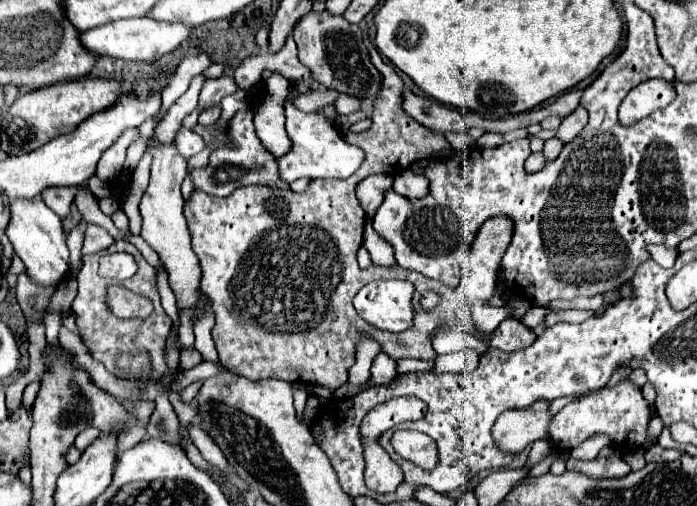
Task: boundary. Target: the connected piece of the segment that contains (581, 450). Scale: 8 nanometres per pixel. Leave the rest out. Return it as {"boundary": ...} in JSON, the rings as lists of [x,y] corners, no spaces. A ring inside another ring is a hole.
{"boundary":[[[594,434],[590,438],[584,440],[584,444],[580,444],[578,448],[574,448],[570,452],[572,458],[582,458],[582,460],[592,460],[598,456],[598,452],[610,444],[610,436],[606,434]]]}

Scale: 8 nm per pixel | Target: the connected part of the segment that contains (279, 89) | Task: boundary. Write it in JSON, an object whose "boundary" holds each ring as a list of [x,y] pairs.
{"boundary":[[[272,72],[266,88],[270,96],[256,110],[254,126],[256,126],[256,136],[260,138],[260,142],[266,148],[270,148],[270,152],[276,158],[280,158],[292,148],[292,142],[284,128],[284,100],[288,90],[288,78],[278,72]]]}

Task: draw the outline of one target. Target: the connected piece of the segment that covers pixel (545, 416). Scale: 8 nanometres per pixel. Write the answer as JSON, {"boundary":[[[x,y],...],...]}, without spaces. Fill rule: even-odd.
{"boundary":[[[538,402],[530,410],[506,410],[492,426],[492,438],[504,454],[518,454],[534,440],[544,438],[550,420],[548,402]]]}

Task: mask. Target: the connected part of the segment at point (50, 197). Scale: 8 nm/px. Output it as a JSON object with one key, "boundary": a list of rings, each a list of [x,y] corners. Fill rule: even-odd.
{"boundary":[[[70,186],[70,190],[66,188],[50,188],[42,192],[42,200],[60,216],[66,218],[70,214],[70,204],[76,196],[76,186]]]}

